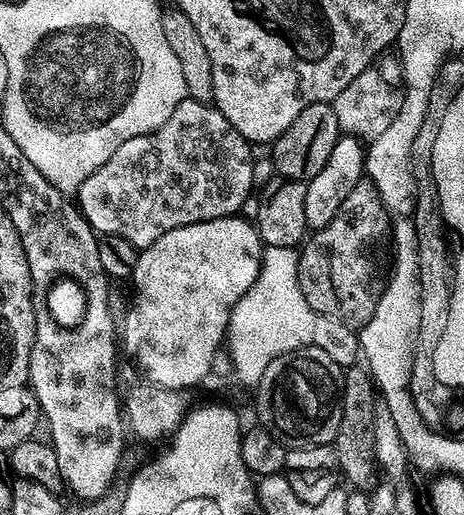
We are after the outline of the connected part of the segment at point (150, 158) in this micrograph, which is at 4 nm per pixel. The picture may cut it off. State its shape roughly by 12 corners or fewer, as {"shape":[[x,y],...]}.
{"shape":[[187,97],[76,192],[141,249],[238,215],[251,144]]}

